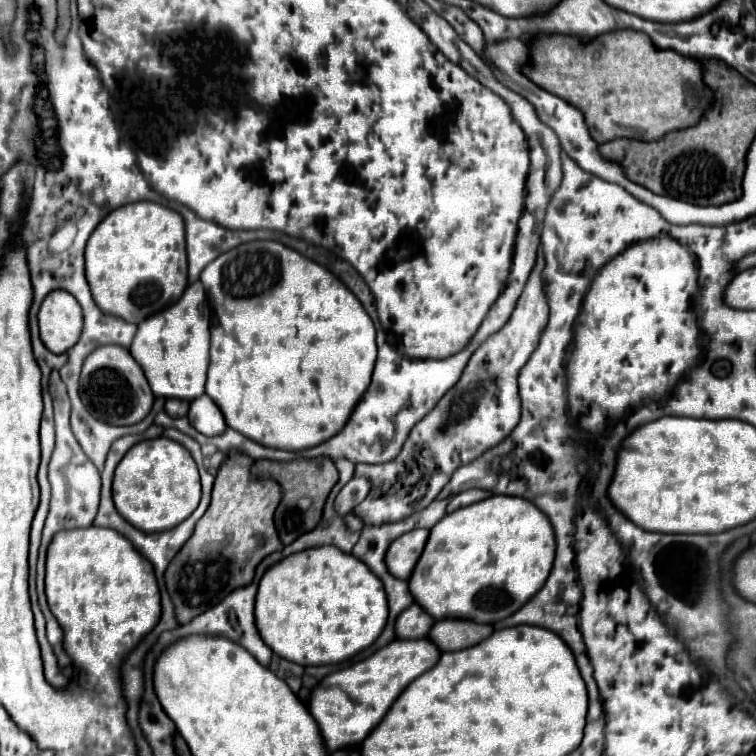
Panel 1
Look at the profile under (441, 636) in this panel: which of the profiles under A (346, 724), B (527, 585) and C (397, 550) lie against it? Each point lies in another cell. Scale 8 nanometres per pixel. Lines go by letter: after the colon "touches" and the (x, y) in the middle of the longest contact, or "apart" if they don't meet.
A: touches (435, 643)
B: touches (465, 619)
C: apart

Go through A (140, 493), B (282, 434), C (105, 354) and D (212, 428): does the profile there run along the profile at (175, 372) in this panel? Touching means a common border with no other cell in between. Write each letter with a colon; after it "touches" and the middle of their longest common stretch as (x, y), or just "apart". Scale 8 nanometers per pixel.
A: apart
B: touches (208, 300)
C: touches (143, 372)
D: touches (196, 397)

